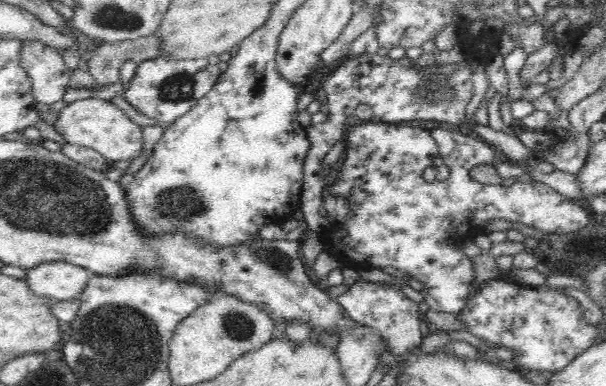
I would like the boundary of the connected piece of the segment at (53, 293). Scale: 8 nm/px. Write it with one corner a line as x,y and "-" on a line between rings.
44,262
26,271
26,282
38,296
57,301
76,298
86,288
90,278
86,268
67,262

